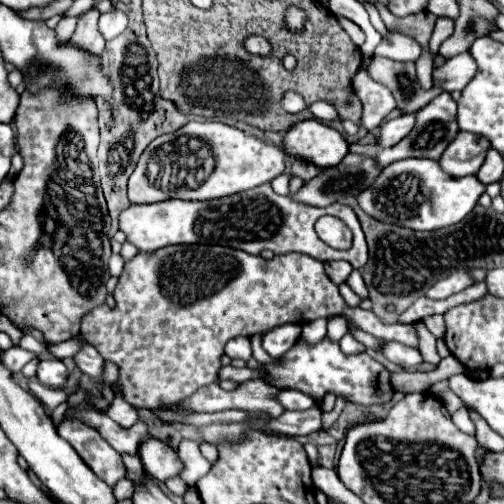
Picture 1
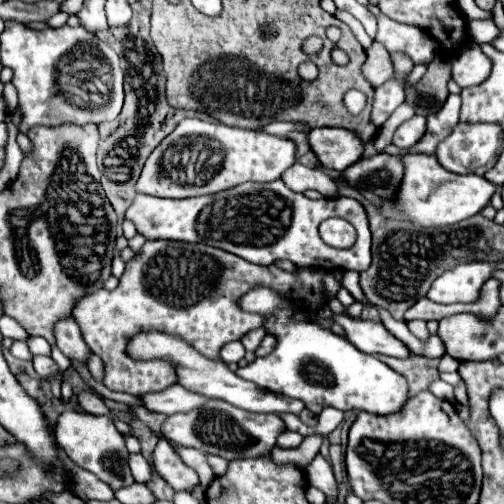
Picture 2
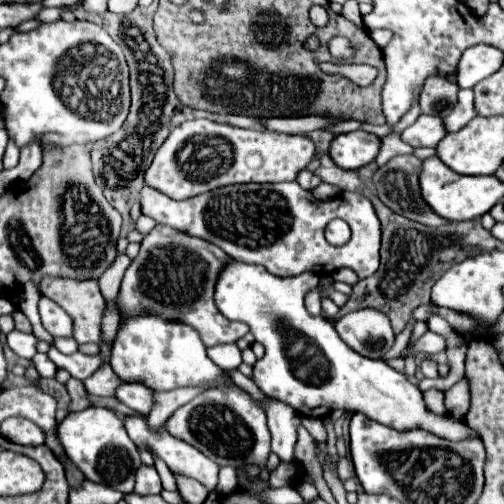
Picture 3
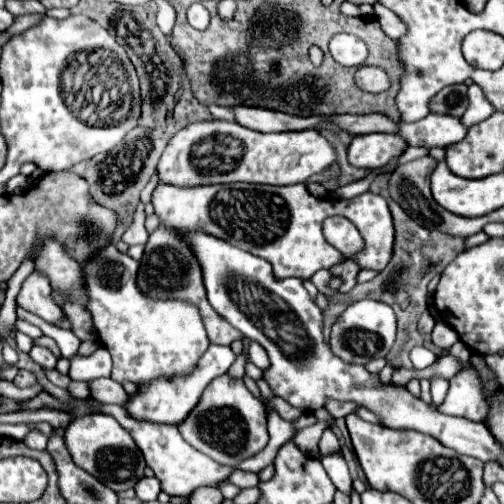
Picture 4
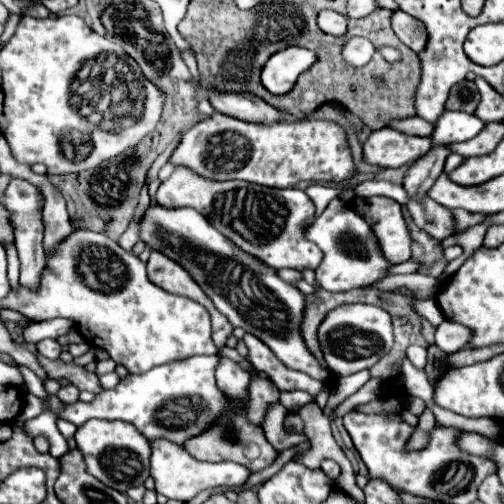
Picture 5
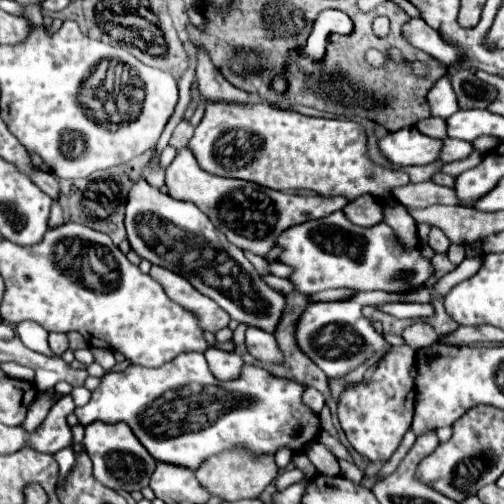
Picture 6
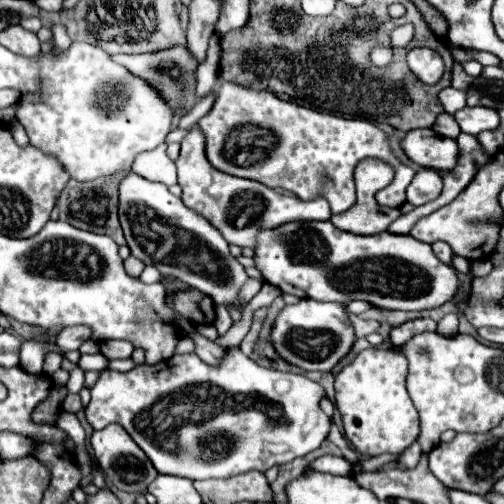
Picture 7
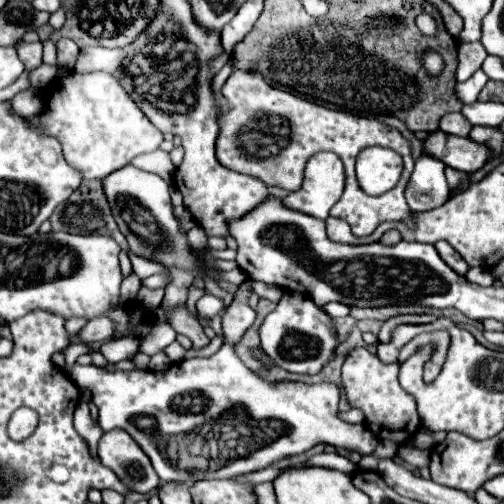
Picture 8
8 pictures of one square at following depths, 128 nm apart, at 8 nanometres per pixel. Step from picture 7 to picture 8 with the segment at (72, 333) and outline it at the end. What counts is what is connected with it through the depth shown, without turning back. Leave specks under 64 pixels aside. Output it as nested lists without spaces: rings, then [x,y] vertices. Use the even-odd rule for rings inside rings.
[[[96,318],[86,324],[86,328],[80,332],[80,338],[84,342],[104,342],[114,336],[114,324],[108,318]]]

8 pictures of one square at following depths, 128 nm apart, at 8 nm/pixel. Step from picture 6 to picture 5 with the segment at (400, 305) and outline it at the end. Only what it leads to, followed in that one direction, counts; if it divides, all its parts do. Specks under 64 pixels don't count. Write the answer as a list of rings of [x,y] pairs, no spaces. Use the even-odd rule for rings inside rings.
[[[428,298],[428,300],[414,300],[412,310],[414,310],[420,318],[428,320],[428,322],[434,324],[434,326],[438,326],[438,324],[444,322],[444,314],[440,312],[440,306],[436,304],[434,298]]]

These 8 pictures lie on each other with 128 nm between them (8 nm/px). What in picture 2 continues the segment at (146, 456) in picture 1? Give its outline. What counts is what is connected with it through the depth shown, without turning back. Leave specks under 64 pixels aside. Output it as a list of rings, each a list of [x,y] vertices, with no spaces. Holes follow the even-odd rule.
[[[160,438],[154,450],[154,470],[174,488],[192,492],[198,486],[198,476],[188,468],[178,454],[172,450],[172,444],[166,438]]]

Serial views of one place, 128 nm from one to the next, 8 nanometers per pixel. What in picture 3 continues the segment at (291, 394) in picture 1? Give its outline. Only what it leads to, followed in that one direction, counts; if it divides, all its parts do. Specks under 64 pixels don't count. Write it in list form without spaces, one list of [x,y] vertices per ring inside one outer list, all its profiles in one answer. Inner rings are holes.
[[[156,314],[126,316],[112,342],[111,367],[122,382],[138,382],[152,390],[174,390],[182,386],[224,386],[232,384],[208,358],[200,334],[184,322],[166,320]],[[268,398],[260,402],[268,414],[268,426],[272,432],[272,452],[286,464],[298,464],[298,482],[314,484],[308,470],[294,458],[294,444],[296,444],[296,428],[300,424],[300,414],[292,410],[288,404]]]

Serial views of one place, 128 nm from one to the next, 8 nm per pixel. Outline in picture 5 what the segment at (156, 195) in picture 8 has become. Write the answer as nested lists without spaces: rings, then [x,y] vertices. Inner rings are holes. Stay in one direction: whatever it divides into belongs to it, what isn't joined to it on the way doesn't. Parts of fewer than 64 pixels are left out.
[[[154,202],[140,220],[138,238],[152,250],[164,252],[164,256],[184,266],[234,328],[242,328],[244,332],[258,336],[288,368],[306,372],[320,382],[328,380],[328,370],[318,366],[318,360],[308,352],[300,336],[304,310],[302,292],[280,280],[270,266],[254,260],[232,244],[232,240],[212,228],[206,216],[200,216],[194,208],[164,208]]]

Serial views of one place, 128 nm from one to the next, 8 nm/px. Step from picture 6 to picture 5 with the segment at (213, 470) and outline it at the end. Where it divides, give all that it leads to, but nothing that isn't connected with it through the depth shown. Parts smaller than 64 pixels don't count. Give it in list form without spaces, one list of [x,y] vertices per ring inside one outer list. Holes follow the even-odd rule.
[[[232,410],[226,416],[222,416],[218,420],[216,426],[212,426],[210,430],[206,430],[204,434],[192,438],[186,442],[184,446],[196,460],[204,460],[204,462],[236,462],[246,466],[250,472],[260,472],[268,466],[274,464],[276,460],[276,450],[270,446],[270,442],[266,440],[264,432],[252,424],[248,424],[248,420],[244,418],[242,410]]]

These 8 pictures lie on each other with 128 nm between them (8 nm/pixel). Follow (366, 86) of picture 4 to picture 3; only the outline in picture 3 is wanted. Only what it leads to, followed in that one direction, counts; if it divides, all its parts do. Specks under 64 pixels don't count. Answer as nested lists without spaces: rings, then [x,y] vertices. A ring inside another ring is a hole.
[[[320,64],[320,68],[326,72],[340,72],[358,86],[370,86],[378,75],[376,68],[366,64]]]

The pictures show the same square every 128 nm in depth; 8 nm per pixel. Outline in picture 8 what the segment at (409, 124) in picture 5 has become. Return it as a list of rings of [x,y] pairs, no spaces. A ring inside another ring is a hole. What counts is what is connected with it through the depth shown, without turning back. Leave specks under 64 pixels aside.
[[[446,114],[440,120],[440,130],[446,134],[454,134],[454,136],[468,136],[472,126],[468,124],[468,120],[464,120],[462,114]]]

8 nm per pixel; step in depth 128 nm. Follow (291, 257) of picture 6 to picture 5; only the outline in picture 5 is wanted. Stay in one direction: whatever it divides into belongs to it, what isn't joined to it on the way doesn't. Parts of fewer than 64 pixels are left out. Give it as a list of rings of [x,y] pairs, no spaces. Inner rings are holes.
[[[334,198],[328,208],[316,218],[316,222],[306,228],[306,240],[318,244],[324,254],[314,274],[318,286],[330,292],[346,292],[350,288],[374,284],[382,280],[386,276],[386,270],[392,266],[388,264],[388,260],[384,260],[380,244],[372,228],[368,228],[368,222],[338,198]]]

